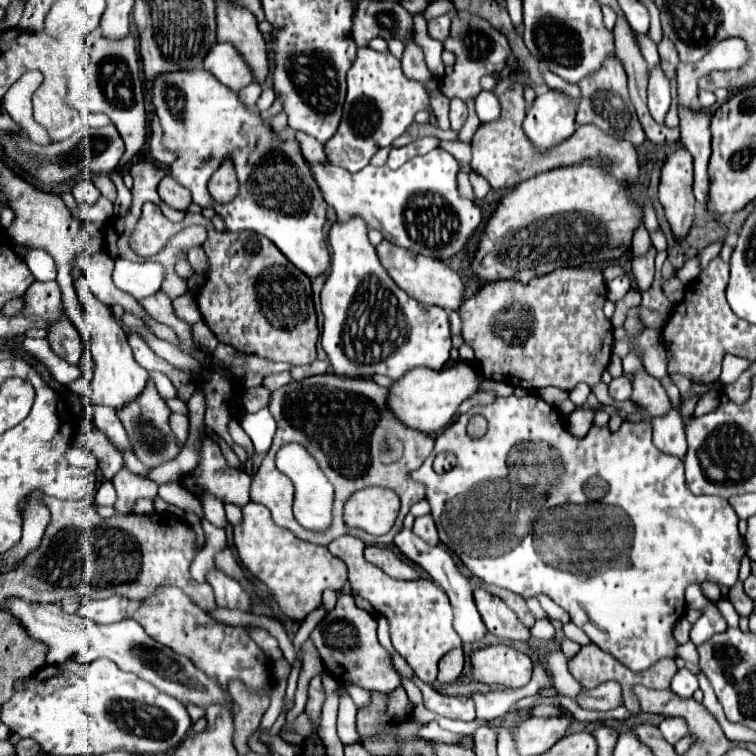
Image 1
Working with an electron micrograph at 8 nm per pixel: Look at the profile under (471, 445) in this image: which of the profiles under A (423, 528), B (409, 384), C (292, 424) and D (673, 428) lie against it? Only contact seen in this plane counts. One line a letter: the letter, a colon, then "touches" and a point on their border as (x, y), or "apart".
A: touches (435, 527)
B: touches (447, 426)
C: touches (417, 481)
D: touches (659, 448)

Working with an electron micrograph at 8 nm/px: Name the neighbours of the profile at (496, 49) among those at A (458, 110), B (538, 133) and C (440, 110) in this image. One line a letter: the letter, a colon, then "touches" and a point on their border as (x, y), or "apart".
A: touches (458, 98)
B: apart
C: touches (443, 93)

